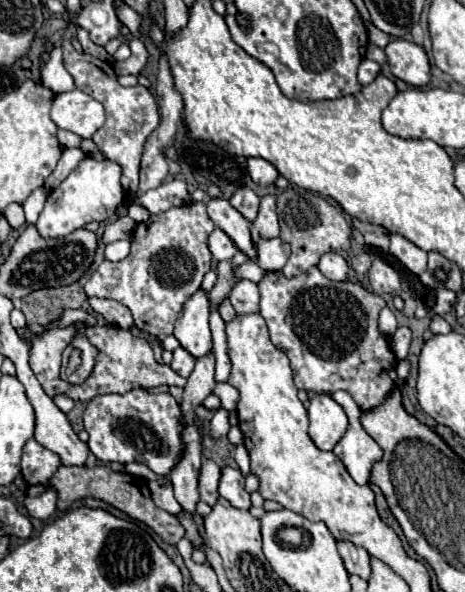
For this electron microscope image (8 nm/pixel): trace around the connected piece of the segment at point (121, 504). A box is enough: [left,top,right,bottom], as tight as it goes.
[25,465,185,545]

